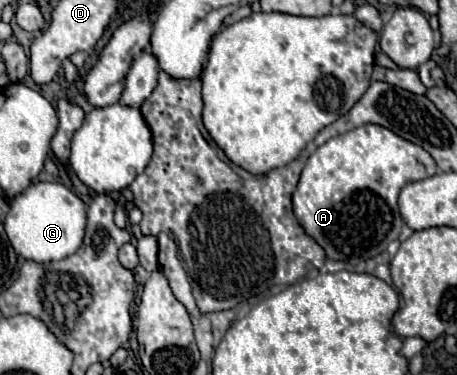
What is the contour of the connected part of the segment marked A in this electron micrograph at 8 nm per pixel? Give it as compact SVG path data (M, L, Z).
M365 124L347 134L327 140L309 156L301 172L299 184L293 192L293 212L307 236L311 236L325 250L327 260L339 260L357 266L359 262L365 262L385 252L387 246L399 238L403 228L403 218L397 206L401 188L409 182L425 180L435 172L435 160L421 146L399 138L383 126Z

